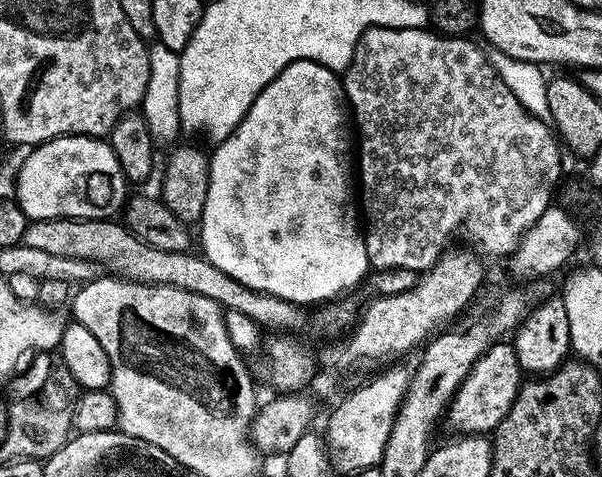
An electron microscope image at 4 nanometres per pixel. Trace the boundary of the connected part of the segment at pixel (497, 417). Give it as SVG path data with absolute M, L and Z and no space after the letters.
M493 342L481 355L465 378L457 386L457 393L447 409L447 420L450 420L461 434L489 434L503 422L505 415L516 402L517 392L523 383L521 377L523 365L517 360L516 350L512 343Z

